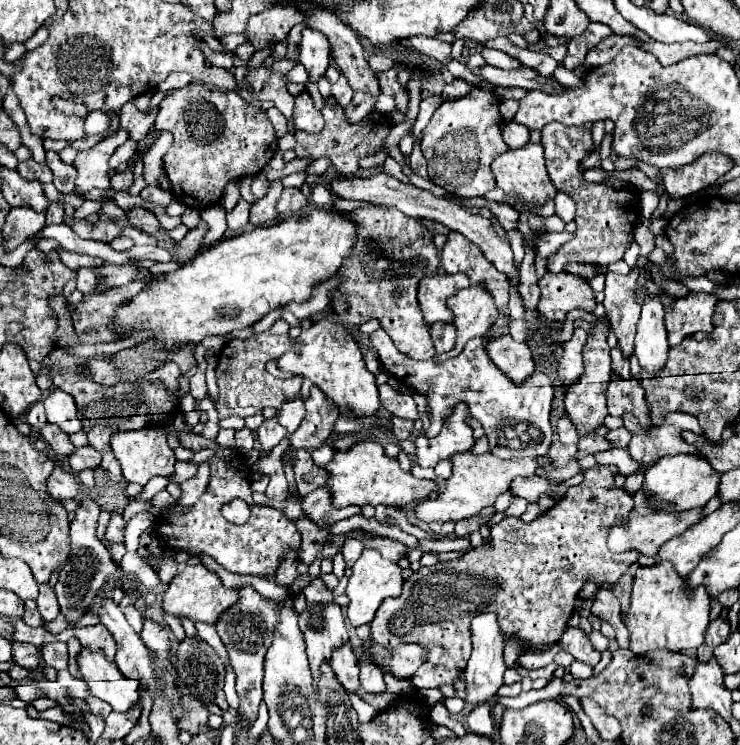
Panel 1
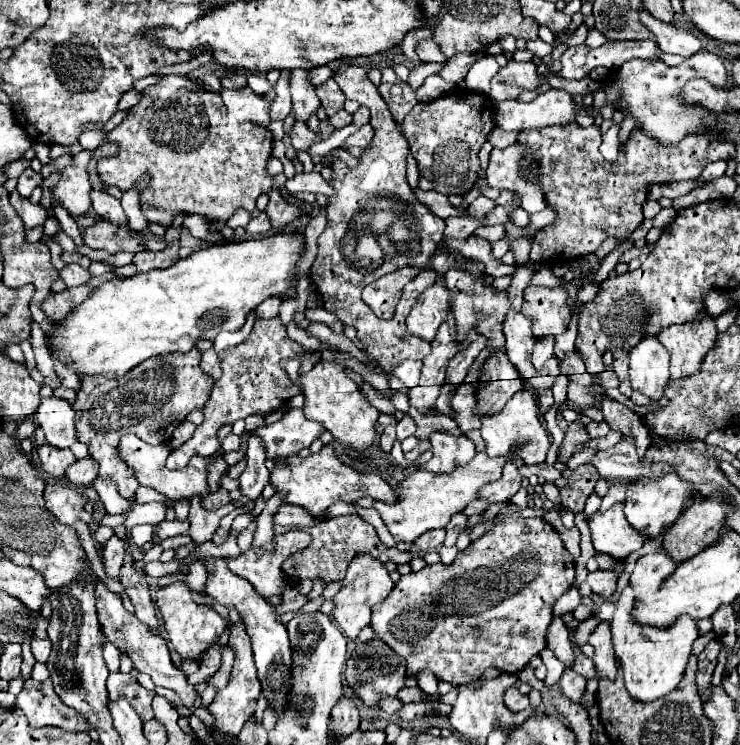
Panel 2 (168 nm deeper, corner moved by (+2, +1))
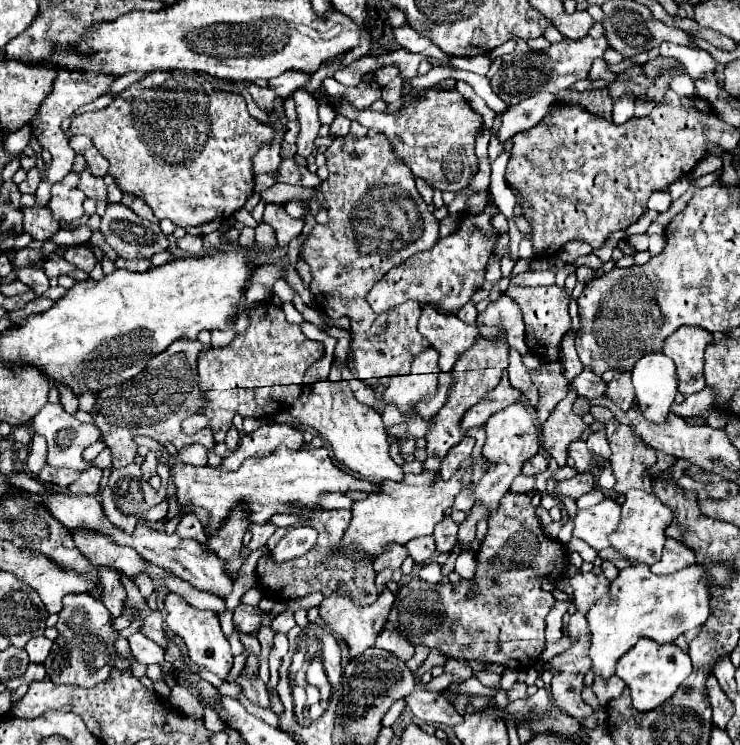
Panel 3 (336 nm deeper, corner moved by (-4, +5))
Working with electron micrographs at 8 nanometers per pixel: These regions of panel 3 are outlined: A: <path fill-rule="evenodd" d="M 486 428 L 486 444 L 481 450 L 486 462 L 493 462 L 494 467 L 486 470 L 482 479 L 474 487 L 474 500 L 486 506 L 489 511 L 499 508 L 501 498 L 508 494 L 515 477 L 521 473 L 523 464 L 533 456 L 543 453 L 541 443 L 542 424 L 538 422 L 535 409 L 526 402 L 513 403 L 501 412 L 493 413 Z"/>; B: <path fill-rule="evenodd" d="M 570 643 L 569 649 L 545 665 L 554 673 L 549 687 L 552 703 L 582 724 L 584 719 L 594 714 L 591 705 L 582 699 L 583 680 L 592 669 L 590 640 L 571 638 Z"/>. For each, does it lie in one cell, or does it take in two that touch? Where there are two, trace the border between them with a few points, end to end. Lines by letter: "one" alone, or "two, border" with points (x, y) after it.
A: one
B: one

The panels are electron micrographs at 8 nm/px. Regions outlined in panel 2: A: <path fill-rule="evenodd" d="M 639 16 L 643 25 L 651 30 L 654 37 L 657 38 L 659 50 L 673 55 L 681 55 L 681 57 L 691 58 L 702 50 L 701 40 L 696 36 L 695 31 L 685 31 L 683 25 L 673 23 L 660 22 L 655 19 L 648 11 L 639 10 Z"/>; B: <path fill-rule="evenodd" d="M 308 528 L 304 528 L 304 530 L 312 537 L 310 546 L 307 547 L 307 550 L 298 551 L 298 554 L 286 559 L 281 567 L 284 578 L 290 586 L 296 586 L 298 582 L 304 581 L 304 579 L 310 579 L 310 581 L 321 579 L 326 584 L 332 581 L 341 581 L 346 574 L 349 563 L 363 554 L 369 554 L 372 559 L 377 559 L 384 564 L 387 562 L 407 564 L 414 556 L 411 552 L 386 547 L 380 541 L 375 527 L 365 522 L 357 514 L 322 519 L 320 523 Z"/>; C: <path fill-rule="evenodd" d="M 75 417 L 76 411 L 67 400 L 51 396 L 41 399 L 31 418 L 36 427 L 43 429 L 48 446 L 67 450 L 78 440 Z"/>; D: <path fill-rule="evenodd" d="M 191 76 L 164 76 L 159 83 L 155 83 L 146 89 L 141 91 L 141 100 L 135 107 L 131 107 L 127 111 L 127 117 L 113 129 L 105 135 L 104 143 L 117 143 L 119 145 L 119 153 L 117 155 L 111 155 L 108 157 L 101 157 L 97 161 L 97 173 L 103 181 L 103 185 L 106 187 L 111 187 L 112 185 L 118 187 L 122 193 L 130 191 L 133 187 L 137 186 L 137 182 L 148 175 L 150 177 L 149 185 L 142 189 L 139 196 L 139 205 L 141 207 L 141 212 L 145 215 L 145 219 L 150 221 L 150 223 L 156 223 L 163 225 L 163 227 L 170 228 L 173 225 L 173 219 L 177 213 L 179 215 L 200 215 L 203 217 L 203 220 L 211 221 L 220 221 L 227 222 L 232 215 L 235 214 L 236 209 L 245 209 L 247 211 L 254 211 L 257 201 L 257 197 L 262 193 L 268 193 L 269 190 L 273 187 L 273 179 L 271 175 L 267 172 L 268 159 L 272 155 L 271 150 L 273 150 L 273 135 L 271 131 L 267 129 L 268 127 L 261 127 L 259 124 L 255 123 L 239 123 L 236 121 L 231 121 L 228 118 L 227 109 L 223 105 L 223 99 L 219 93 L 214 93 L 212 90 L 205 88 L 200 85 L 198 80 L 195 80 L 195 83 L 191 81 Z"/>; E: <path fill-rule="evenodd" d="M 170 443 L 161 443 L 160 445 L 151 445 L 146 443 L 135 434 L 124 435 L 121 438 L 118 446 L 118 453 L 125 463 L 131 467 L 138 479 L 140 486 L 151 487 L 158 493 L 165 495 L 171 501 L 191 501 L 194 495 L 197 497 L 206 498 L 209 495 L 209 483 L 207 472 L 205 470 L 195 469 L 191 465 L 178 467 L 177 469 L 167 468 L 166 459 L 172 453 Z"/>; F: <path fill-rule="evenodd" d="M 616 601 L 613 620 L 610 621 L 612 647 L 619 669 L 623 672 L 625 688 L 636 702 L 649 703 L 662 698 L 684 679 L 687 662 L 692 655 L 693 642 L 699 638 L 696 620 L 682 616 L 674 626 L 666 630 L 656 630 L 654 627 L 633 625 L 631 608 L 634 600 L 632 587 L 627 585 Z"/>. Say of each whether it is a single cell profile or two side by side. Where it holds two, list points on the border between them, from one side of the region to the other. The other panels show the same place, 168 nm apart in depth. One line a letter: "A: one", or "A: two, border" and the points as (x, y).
A: one
B: one
C: one
D: one
E: one
F: one

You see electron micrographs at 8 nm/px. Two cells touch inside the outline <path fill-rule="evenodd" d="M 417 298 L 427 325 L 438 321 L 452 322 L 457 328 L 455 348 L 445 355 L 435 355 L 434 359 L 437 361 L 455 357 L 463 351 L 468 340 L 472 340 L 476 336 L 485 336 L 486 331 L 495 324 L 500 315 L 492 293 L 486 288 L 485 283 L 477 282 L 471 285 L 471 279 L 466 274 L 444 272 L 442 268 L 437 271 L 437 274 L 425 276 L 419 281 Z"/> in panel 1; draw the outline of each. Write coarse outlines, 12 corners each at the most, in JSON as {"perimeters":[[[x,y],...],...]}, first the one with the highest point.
{"perimeters":[[[437,271],[419,281],[427,325],[452,322],[447,300],[471,285],[463,273]],[[477,282],[447,300],[457,328],[455,348],[485,333],[500,315],[492,293]]]}

